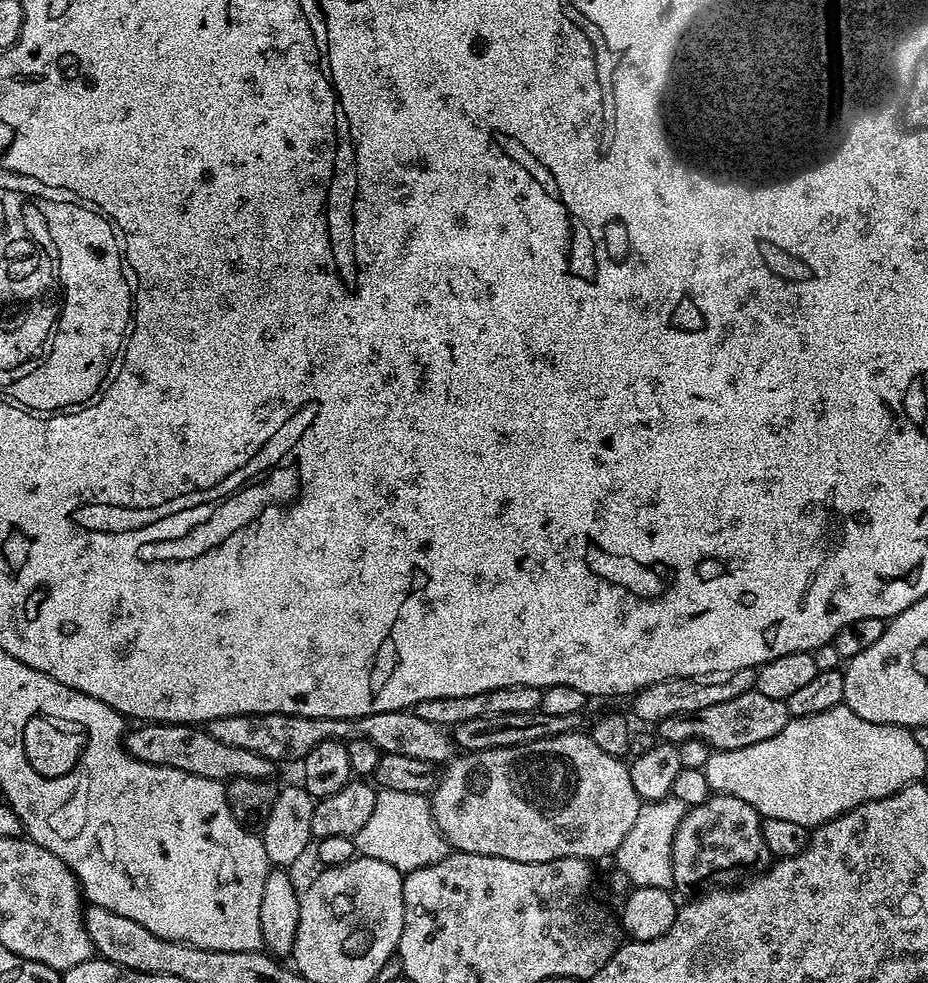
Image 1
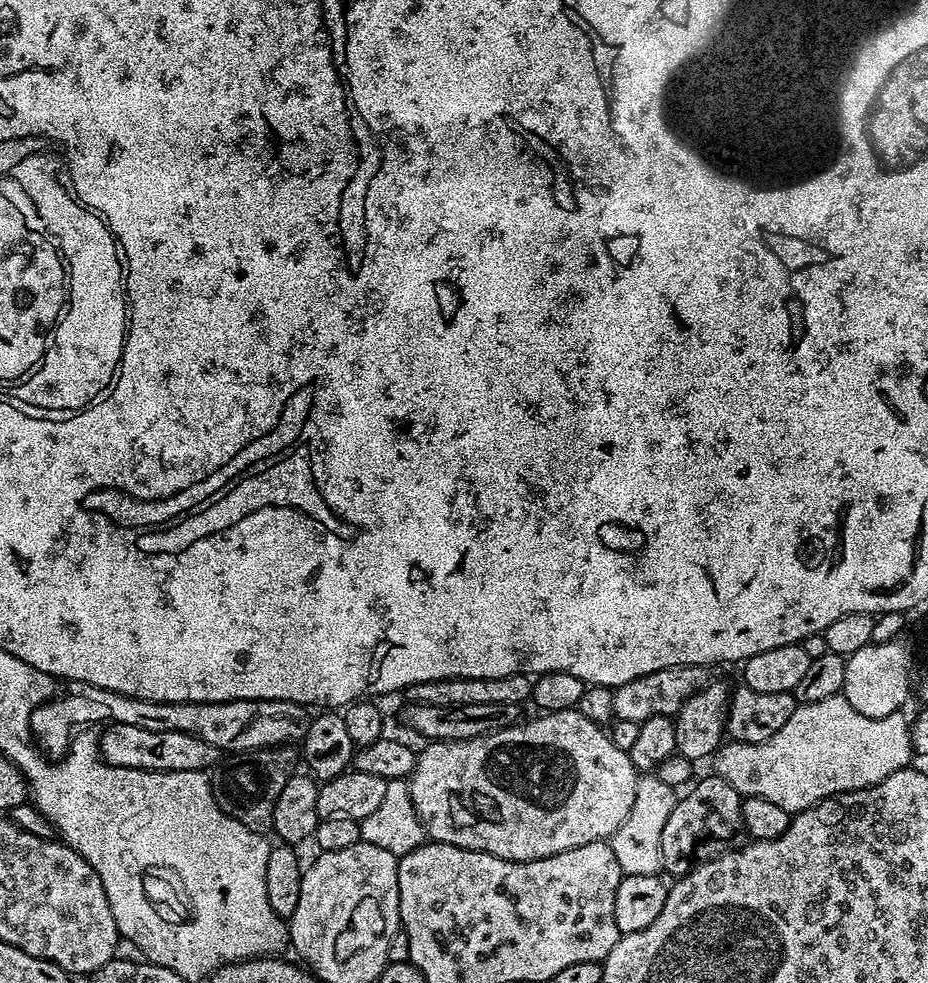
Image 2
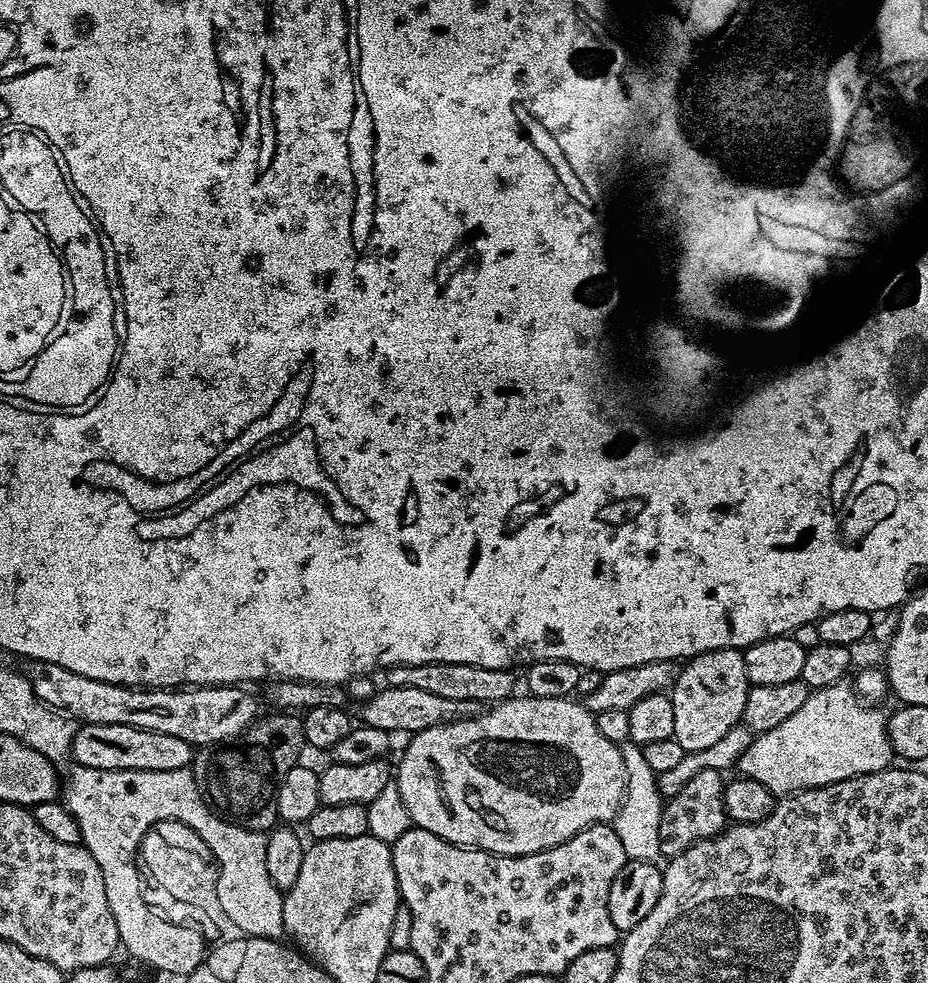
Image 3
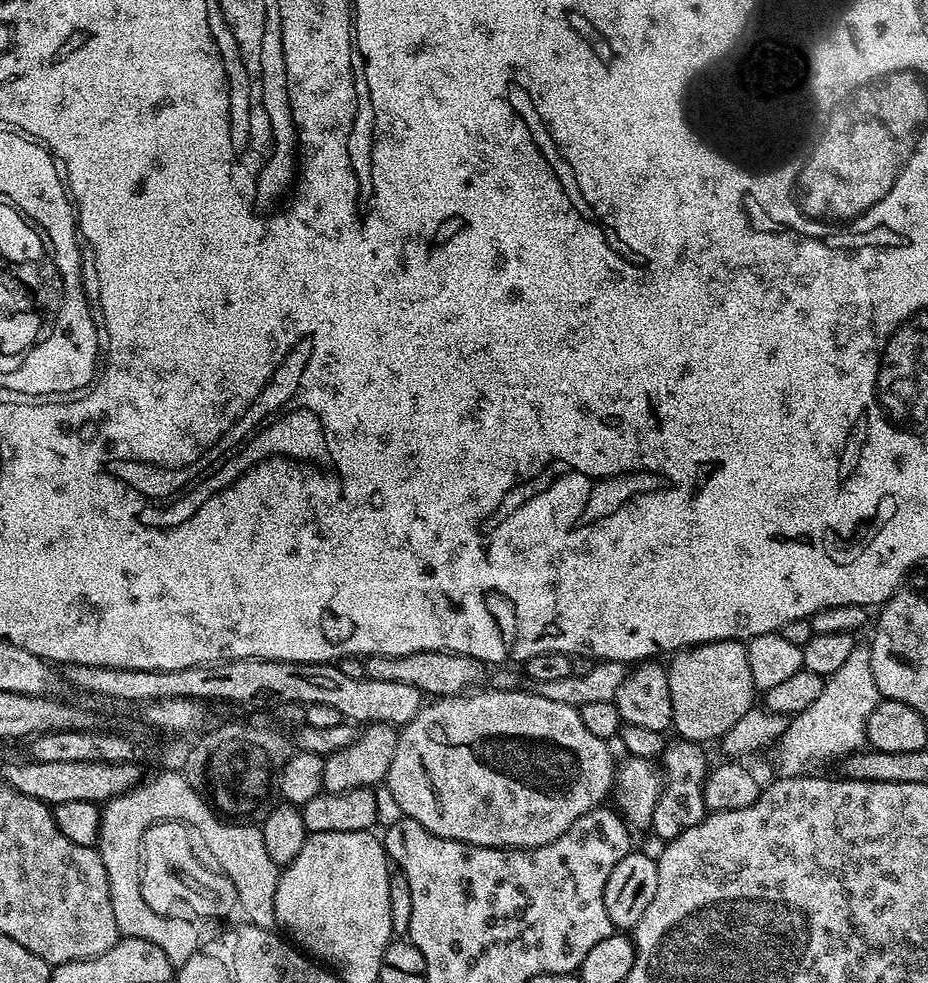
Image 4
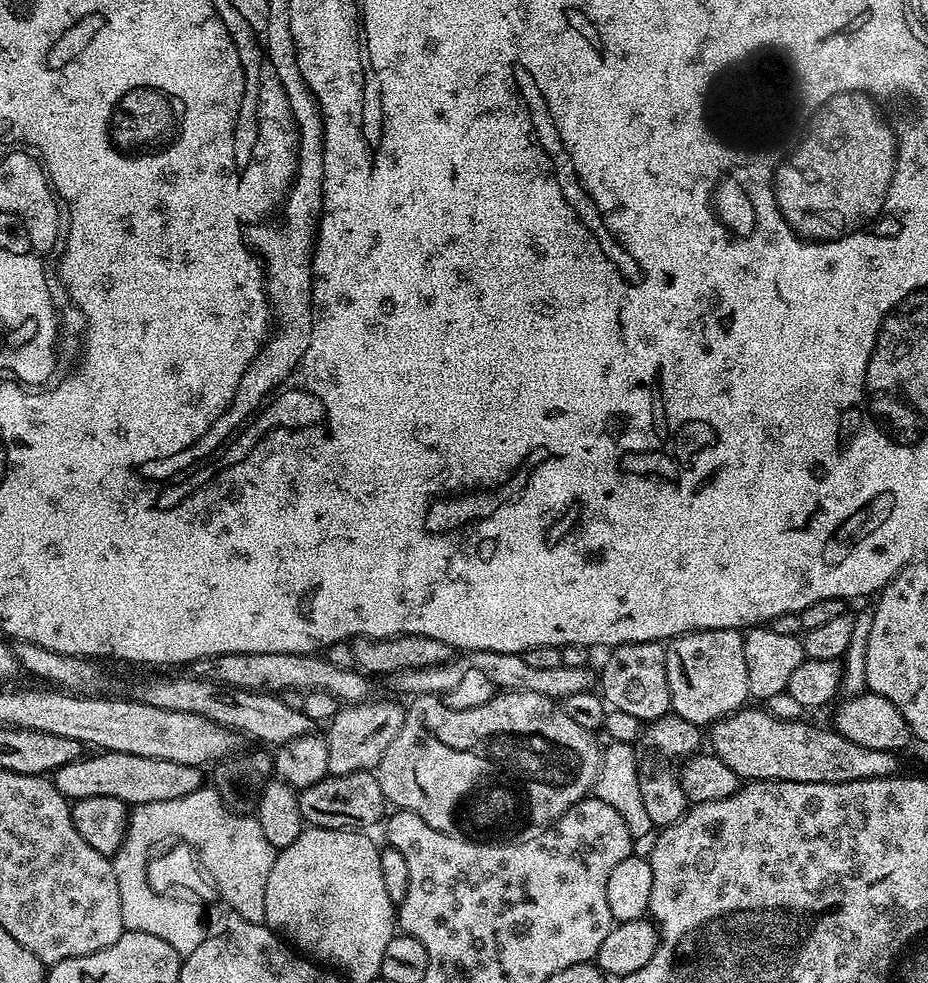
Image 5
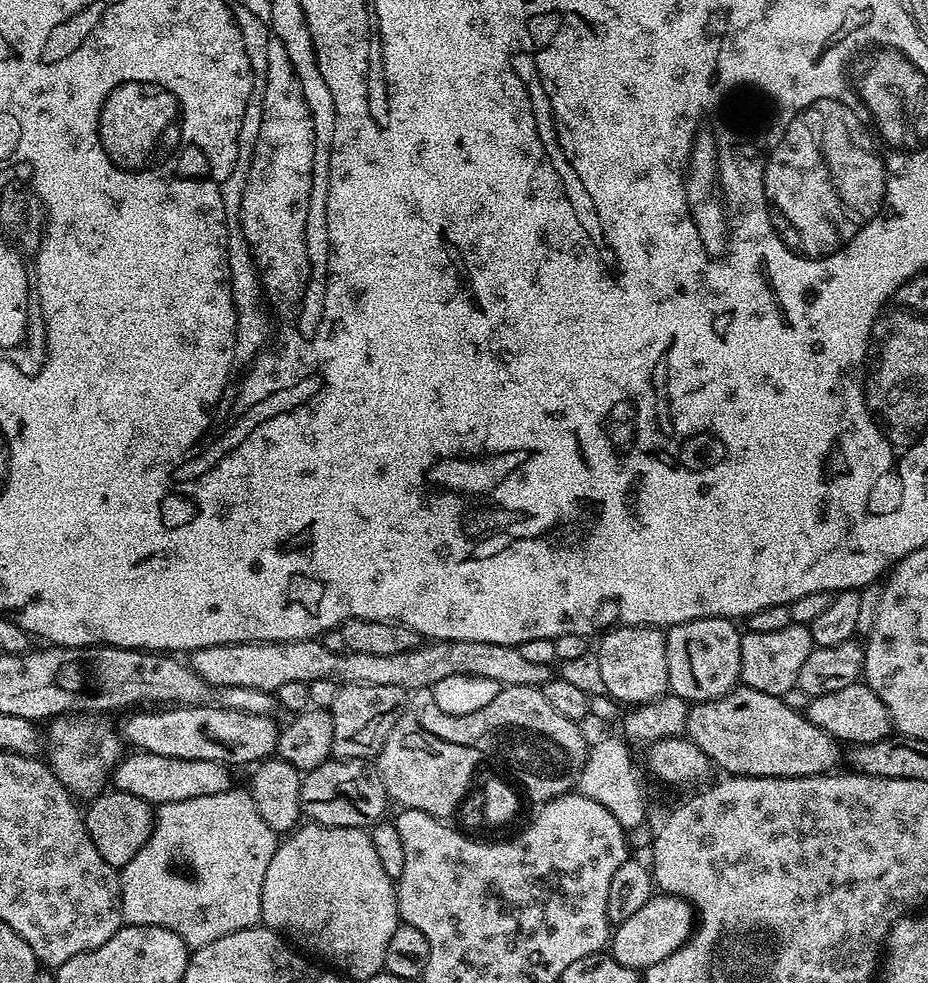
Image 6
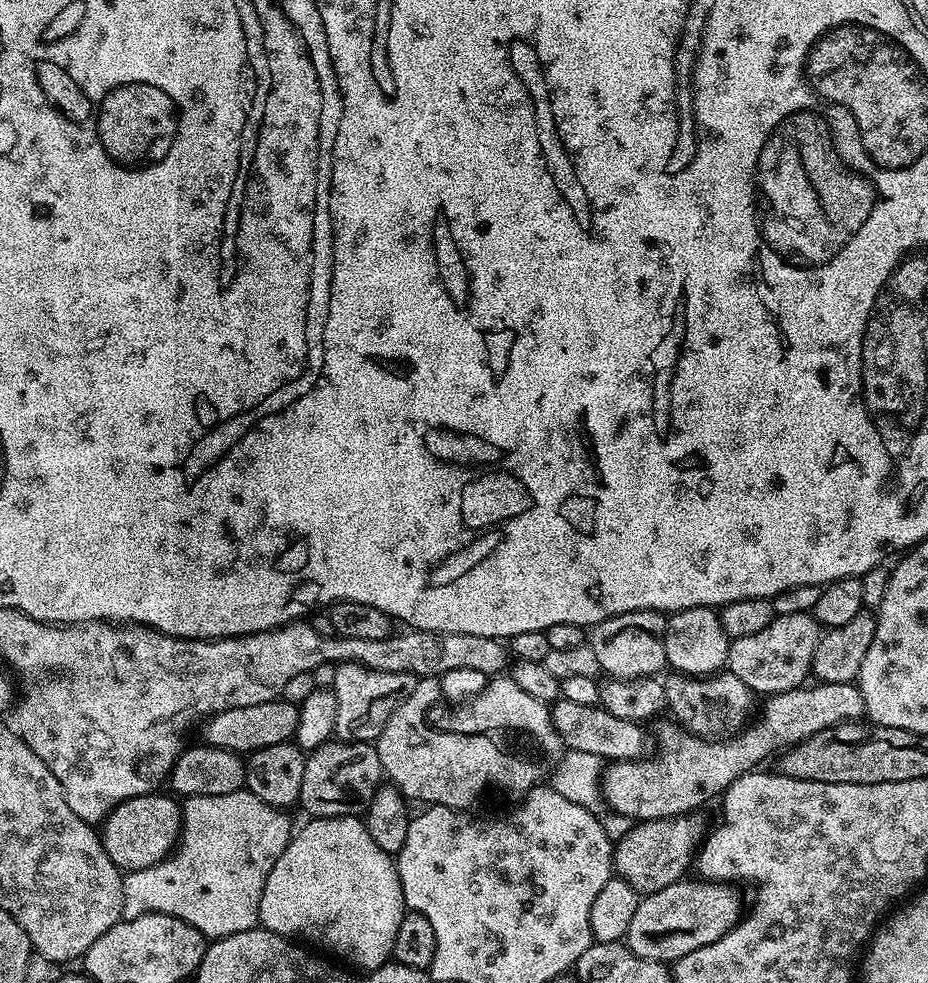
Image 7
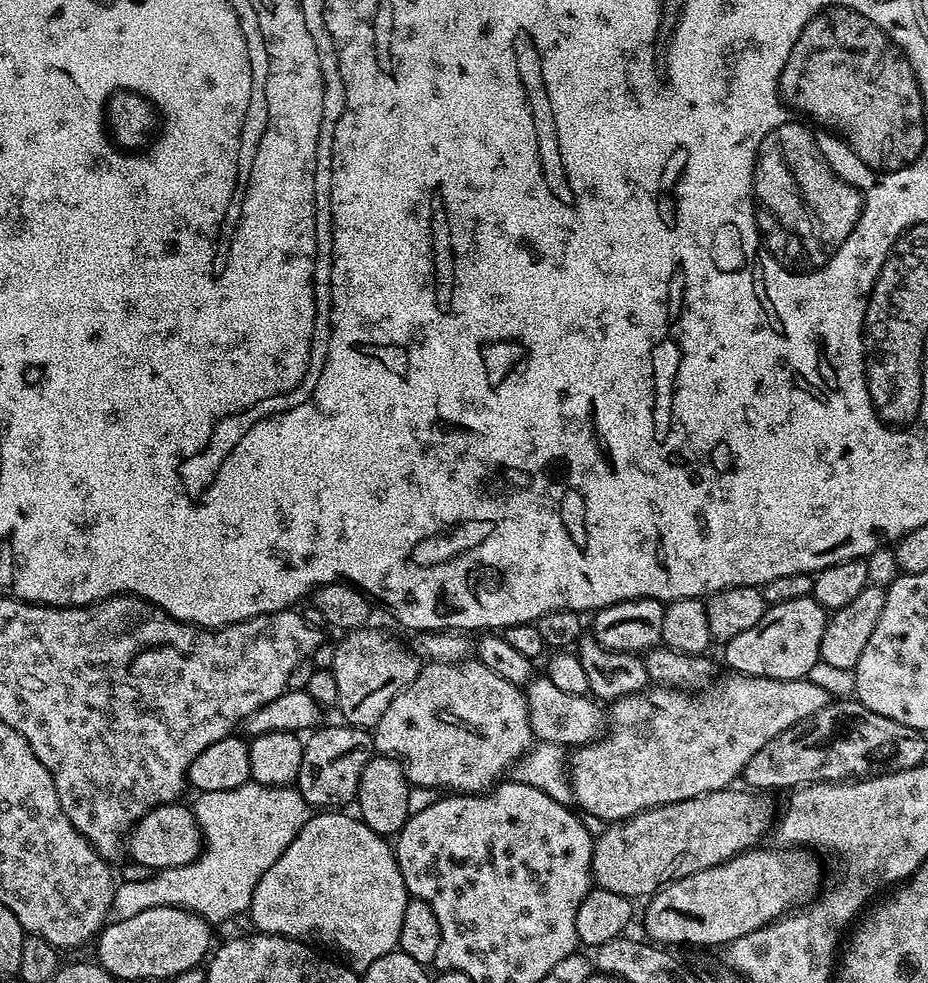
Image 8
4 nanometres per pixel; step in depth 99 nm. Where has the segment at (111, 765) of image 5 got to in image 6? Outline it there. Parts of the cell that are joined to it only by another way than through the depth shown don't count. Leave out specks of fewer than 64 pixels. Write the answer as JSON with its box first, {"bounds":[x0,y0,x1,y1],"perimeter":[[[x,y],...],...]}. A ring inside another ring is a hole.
{"bounds":[110,750,233,806],"perimeter":[[[139,750],[131,754],[125,755],[112,769],[110,784],[115,791],[134,794],[145,800],[147,804],[159,806],[170,802],[182,802],[184,799],[233,791],[233,769],[227,764],[202,762],[194,758],[166,758]]]}

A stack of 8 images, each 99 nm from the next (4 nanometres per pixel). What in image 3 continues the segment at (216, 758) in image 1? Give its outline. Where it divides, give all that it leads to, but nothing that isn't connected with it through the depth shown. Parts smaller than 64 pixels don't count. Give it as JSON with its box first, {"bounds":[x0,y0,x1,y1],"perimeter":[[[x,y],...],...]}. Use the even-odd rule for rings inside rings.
{"bounds":[70,723,194,772],"perimeter":[[[81,723],[70,743],[74,762],[83,768],[106,770],[107,772],[139,771],[157,772],[176,770],[191,765],[194,747],[182,738],[171,734],[151,732],[138,726]]]}

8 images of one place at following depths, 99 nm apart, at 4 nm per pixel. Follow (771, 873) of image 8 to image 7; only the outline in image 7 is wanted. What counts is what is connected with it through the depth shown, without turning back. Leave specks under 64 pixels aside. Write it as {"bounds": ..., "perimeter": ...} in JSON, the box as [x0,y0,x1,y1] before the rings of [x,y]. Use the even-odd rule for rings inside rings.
{"bounds":[626,878,742,962],"perimeter":[[[699,878],[675,880],[657,892],[649,892],[634,910],[626,943],[638,958],[650,958],[661,962],[675,962],[698,950],[718,942],[740,921],[742,907],[740,896],[731,884],[717,884]]]}

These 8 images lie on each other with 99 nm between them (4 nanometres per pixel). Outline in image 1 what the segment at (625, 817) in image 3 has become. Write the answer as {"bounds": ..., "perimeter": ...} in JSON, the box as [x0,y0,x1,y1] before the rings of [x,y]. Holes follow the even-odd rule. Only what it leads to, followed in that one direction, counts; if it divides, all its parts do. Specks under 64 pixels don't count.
{"bounds":[614,795,686,888],"perimeter":[[[672,795],[661,800],[650,800],[641,803],[638,818],[634,818],[634,826],[622,838],[622,846],[614,853],[615,871],[625,875],[632,888],[672,888],[674,870],[672,869],[672,843],[674,834],[682,822],[686,809],[678,798]]]}

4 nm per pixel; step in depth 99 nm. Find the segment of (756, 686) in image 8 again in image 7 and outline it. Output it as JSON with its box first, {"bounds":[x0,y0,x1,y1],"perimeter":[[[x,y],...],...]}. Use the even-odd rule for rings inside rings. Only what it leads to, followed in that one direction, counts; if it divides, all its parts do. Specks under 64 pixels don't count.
{"bounds":[603,682,866,822],"perimeter":[[[812,682],[789,692],[779,692],[769,696],[763,703],[764,709],[761,710],[760,717],[758,717],[758,712],[755,719],[741,728],[735,736],[723,740],[705,740],[702,736],[693,736],[691,732],[681,728],[675,722],[662,725],[656,732],[657,738],[660,739],[660,753],[657,756],[649,755],[643,760],[617,760],[609,763],[603,769],[603,801],[607,805],[609,803],[618,815],[629,816],[629,821],[632,822],[669,820],[671,816],[686,816],[695,813],[707,800],[713,799],[712,801],[715,801],[722,796],[739,776],[759,769],[763,765],[760,763],[767,756],[774,755],[773,757],[775,757],[781,750],[818,734],[818,730],[859,721],[866,712],[864,698],[855,683],[830,682],[829,684],[821,684]]]}

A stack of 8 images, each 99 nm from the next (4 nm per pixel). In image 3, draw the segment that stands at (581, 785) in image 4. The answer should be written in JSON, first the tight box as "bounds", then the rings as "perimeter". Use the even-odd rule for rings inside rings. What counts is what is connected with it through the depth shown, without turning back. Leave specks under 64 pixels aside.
{"bounds":[394,695,626,856],"perimeter":[[[520,695],[491,705],[478,716],[435,724],[409,739],[412,741],[405,746],[400,765],[395,765],[394,782],[415,827],[430,830],[430,834],[438,834],[438,838],[462,848],[481,848],[499,856],[525,856],[550,850],[592,824],[615,821],[626,785],[624,759],[617,744],[610,742],[610,738],[602,738],[595,715],[583,703],[575,704],[572,698]],[[456,752],[498,752],[502,762],[524,762],[520,766],[514,764],[514,768],[524,770],[526,780],[532,778],[536,784],[544,782],[546,792],[524,792],[524,796],[516,794],[512,800],[504,794],[476,794],[476,790],[468,786],[468,776],[460,772]]]}

